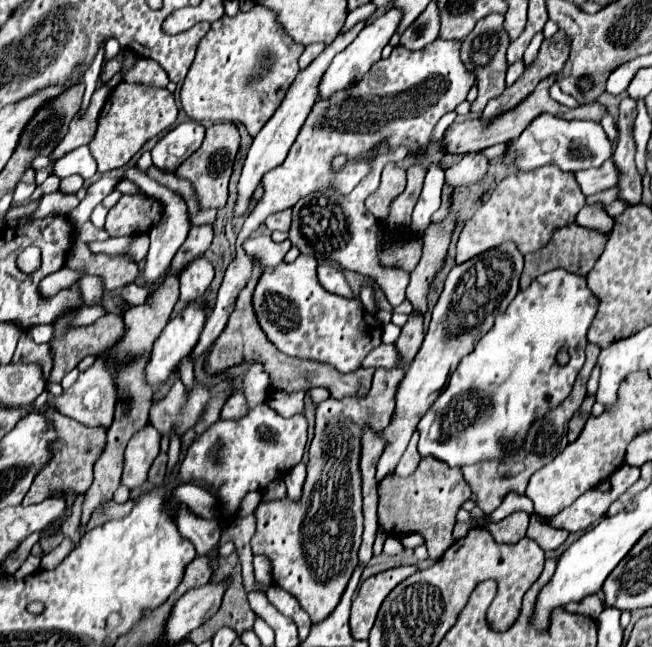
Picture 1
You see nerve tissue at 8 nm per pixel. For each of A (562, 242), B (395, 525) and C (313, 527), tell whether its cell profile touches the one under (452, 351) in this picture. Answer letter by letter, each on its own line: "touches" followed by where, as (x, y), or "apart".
A: touches (521, 273)
B: touches (385, 477)
C: touches (393, 400)

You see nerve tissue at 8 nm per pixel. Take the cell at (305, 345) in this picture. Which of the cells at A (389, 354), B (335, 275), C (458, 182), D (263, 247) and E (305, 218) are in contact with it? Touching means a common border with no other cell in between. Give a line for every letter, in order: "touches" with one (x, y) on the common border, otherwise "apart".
A: touches (368, 353)
B: touches (326, 289)
C: apart
D: touches (274, 266)
E: touches (310, 255)

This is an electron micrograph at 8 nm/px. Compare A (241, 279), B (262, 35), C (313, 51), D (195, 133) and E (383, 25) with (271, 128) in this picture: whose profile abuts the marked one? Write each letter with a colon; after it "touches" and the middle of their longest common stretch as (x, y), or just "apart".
A: touches (290, 146)
B: touches (279, 105)
C: touches (314, 59)
D: apart
E: touches (334, 57)

